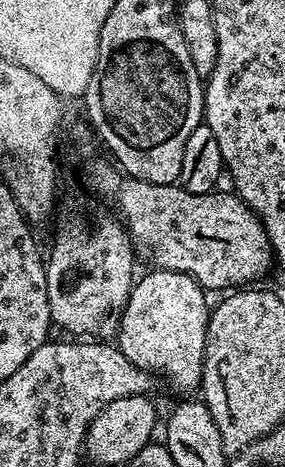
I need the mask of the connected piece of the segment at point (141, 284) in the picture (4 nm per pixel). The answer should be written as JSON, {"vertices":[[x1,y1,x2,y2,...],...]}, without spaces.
{"vertices":[[159,269,149,272,133,282,128,304,119,314,118,346,121,353,144,371,153,376,165,375,178,390,188,391,184,393,195,392,203,377,209,296,200,282,186,273]]}

